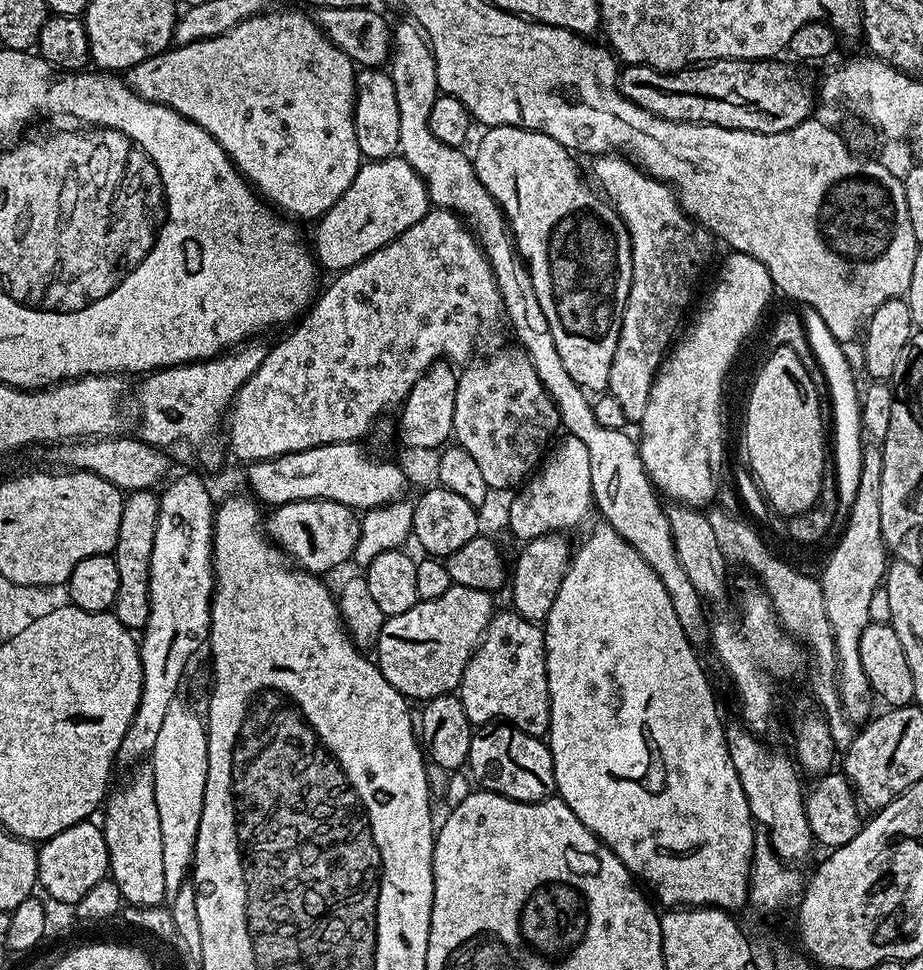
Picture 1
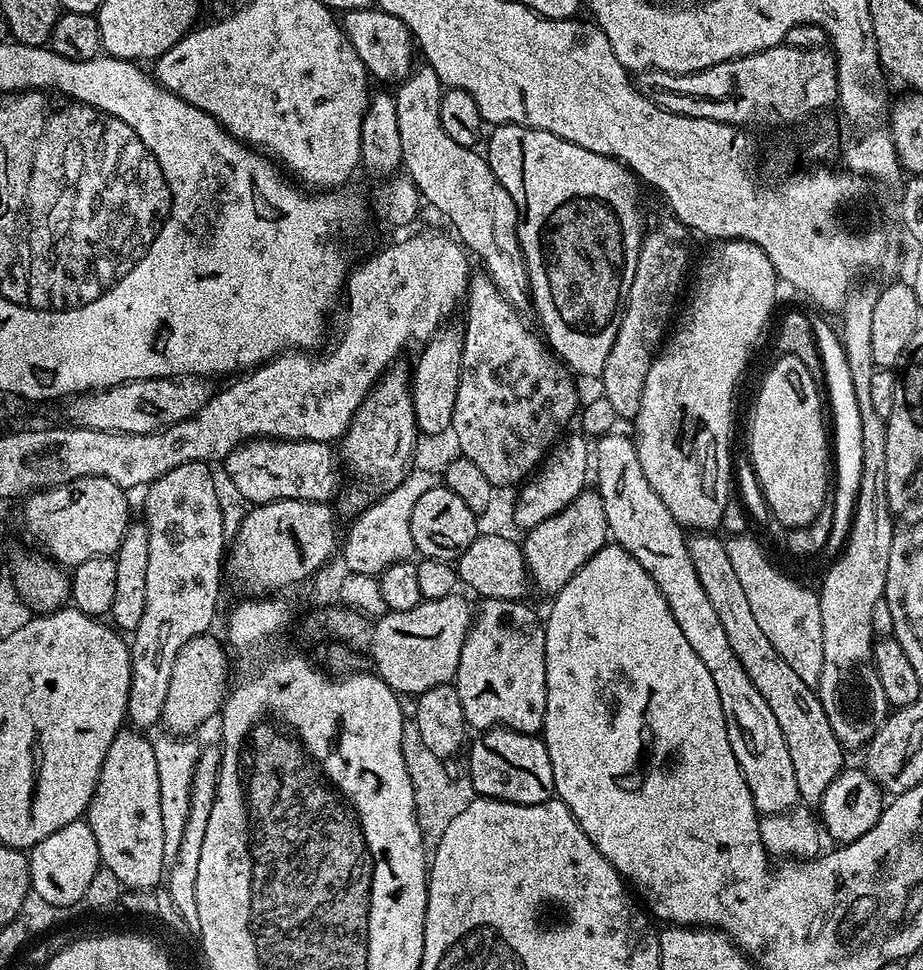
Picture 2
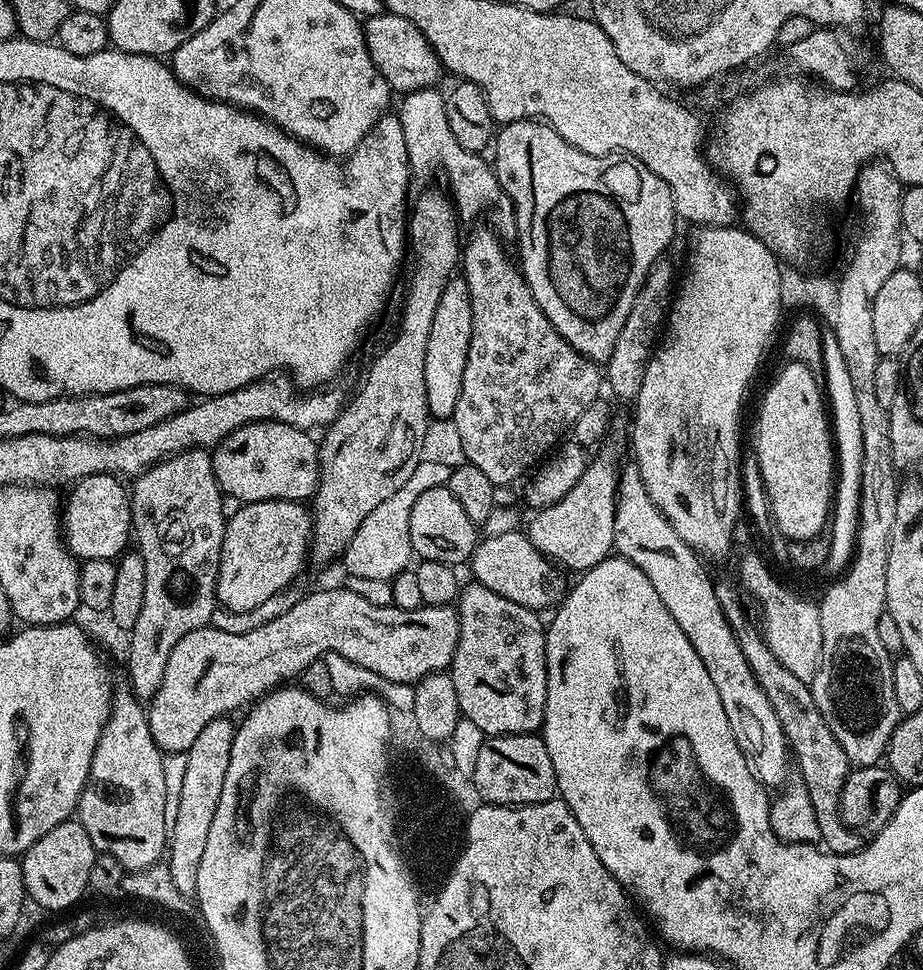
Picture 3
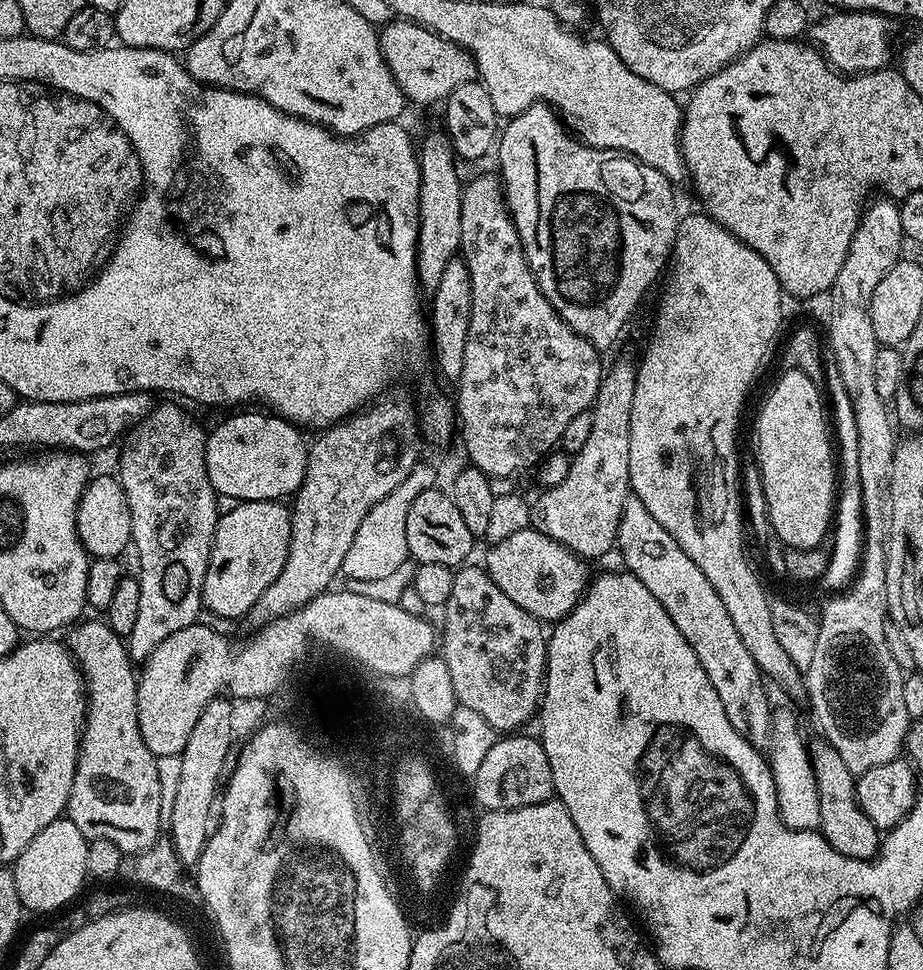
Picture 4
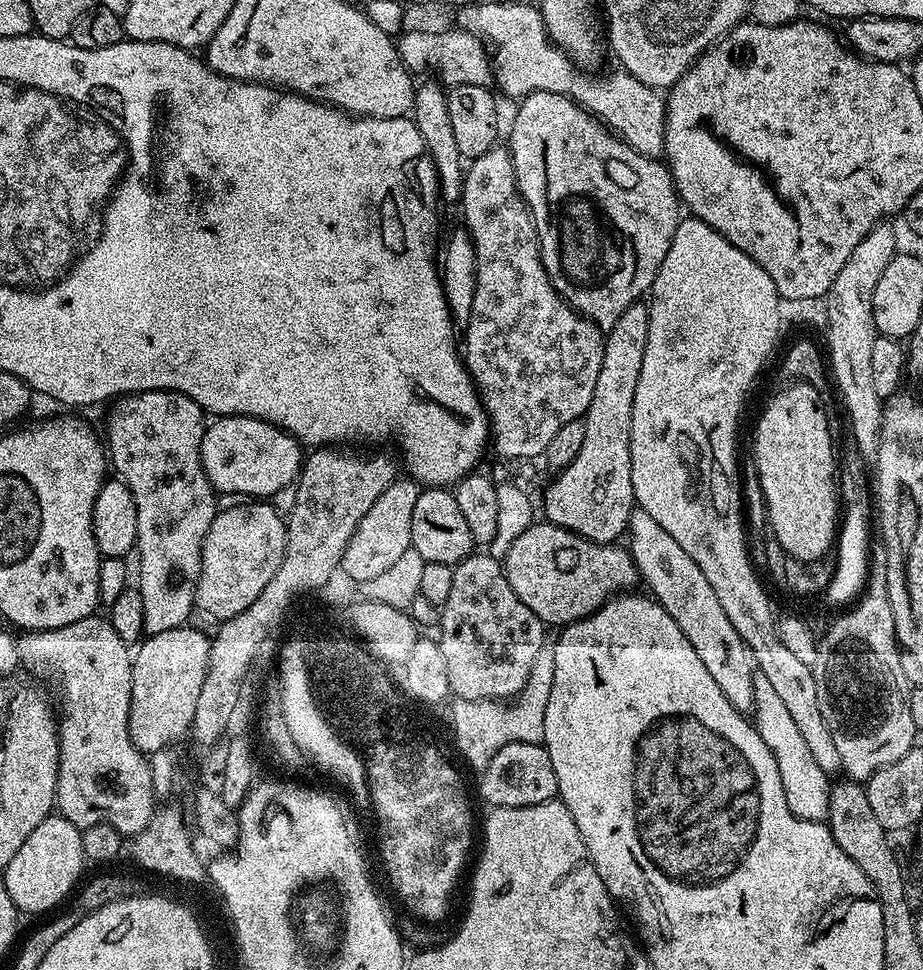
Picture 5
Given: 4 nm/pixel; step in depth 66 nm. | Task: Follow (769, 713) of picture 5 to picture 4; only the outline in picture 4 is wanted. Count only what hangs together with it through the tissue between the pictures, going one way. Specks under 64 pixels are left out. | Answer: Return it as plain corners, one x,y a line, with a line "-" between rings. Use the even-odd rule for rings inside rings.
777,709
772,715
771,734
768,743
769,771
775,784
780,820
790,829
817,831
820,827
817,782
809,760
807,741
802,738
793,716

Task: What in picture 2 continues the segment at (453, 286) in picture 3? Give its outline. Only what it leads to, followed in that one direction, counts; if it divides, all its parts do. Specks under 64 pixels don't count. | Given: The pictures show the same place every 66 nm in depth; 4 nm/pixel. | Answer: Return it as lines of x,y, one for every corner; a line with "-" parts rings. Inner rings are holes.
449,326
441,327
423,345
420,357
416,360
416,369
410,372
414,418
417,429
426,435
439,434
452,427
454,418
454,398
458,398
458,378
462,370
462,346
464,337

